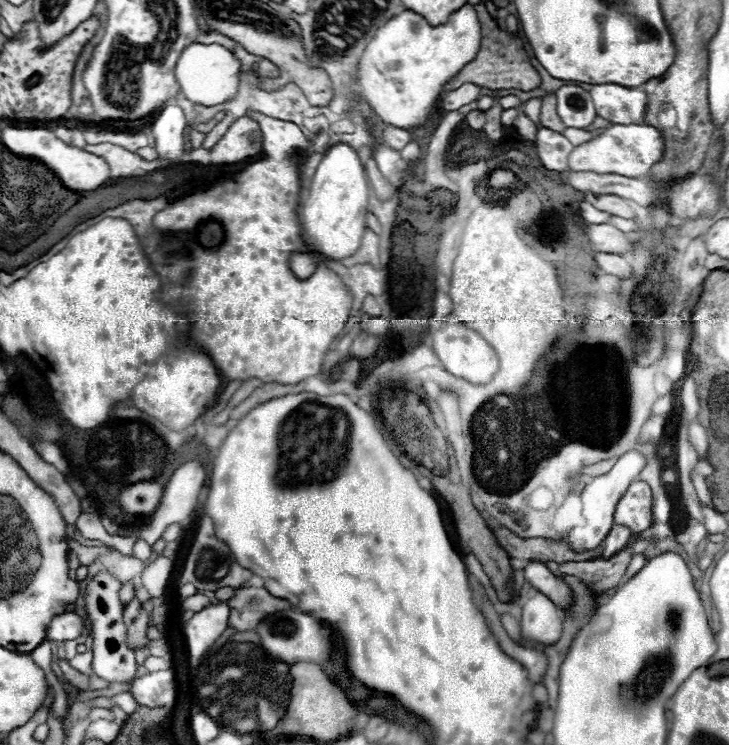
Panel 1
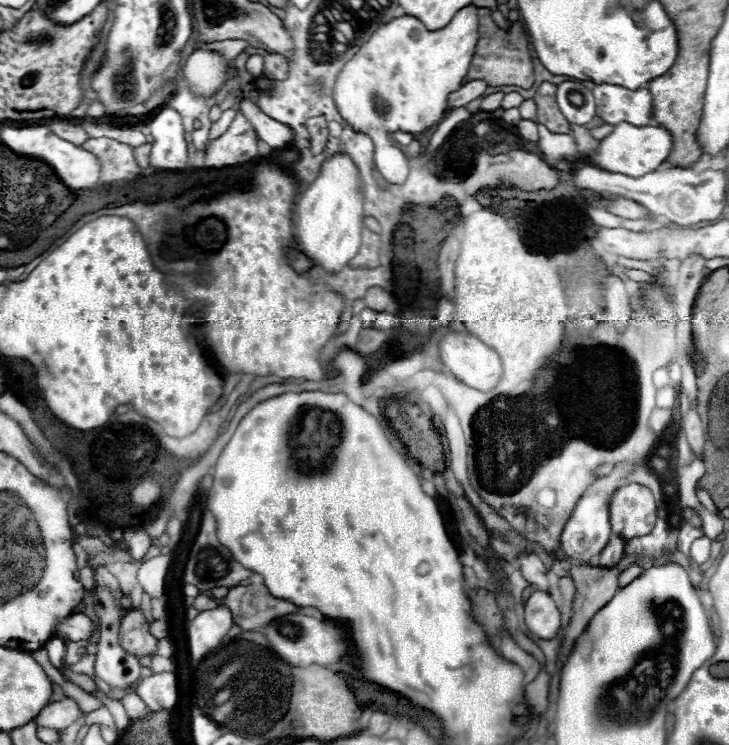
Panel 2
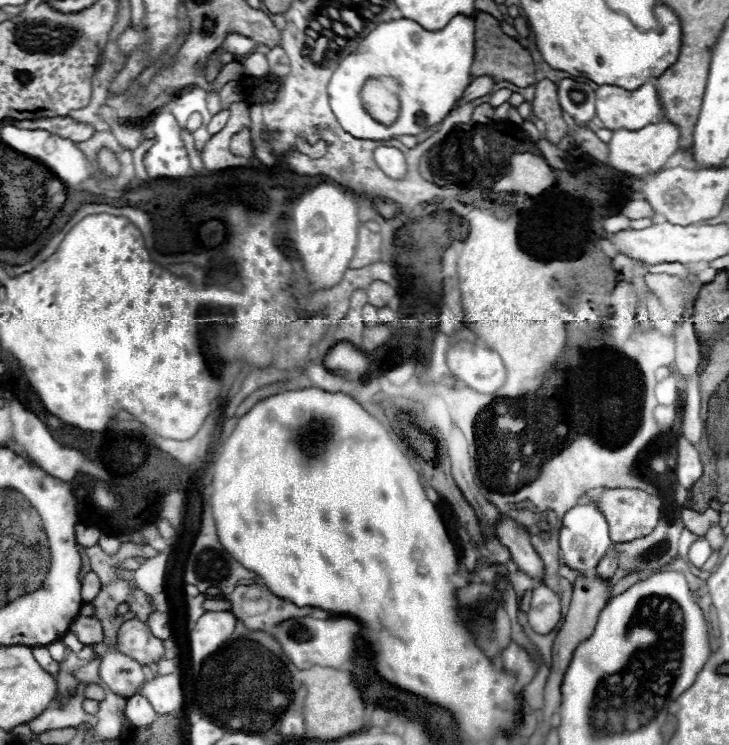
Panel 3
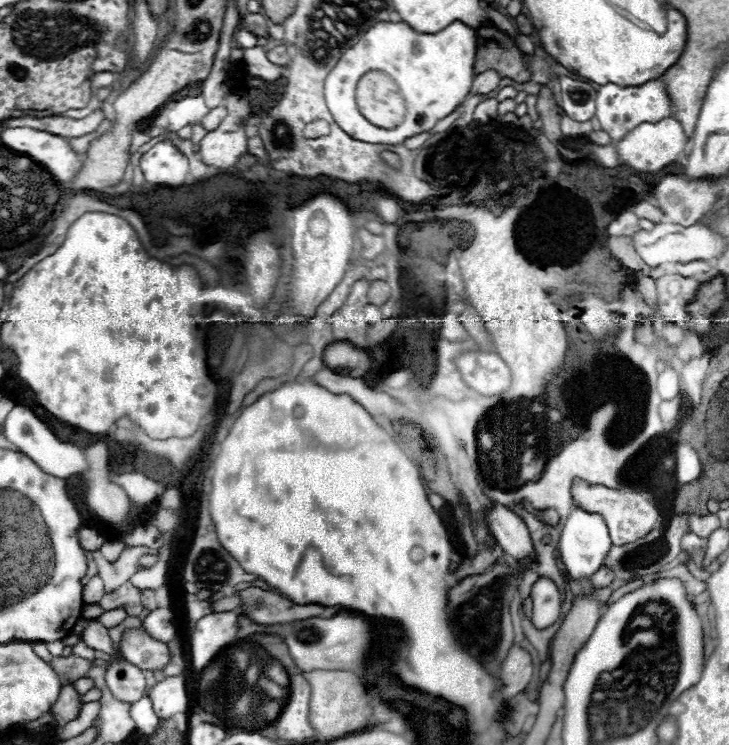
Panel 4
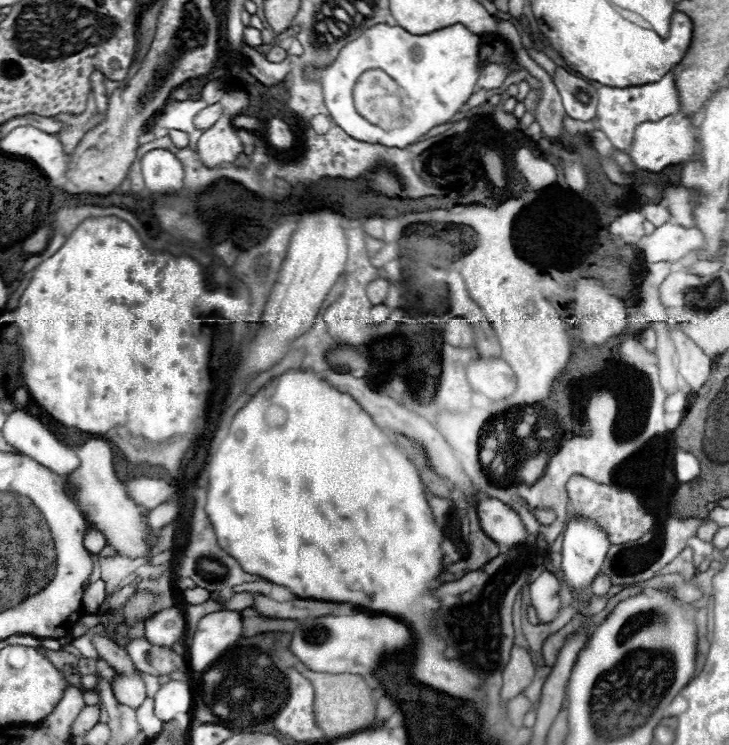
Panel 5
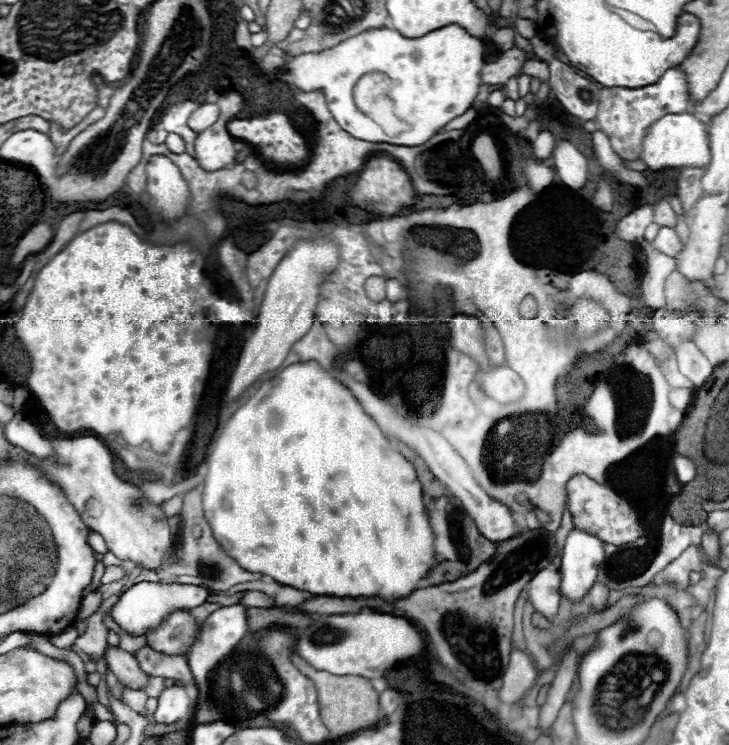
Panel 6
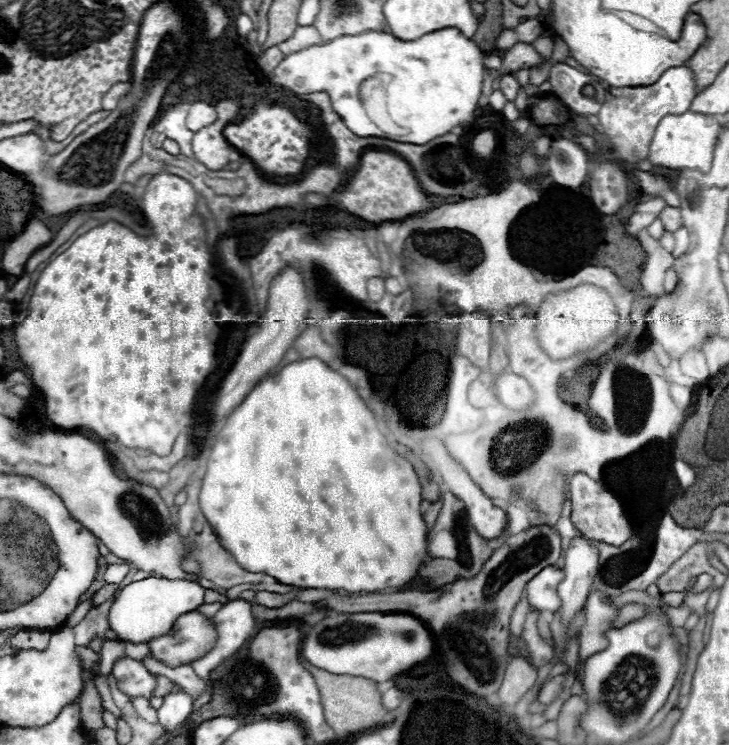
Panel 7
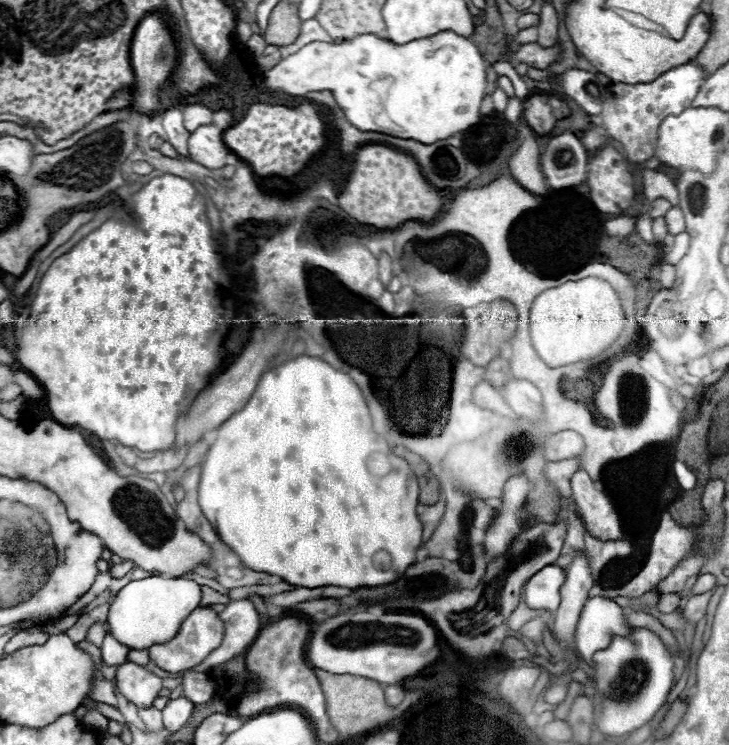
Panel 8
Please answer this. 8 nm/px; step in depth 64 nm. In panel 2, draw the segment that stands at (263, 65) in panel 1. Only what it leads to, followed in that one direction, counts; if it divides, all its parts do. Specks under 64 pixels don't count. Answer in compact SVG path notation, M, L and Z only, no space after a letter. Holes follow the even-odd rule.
M264 54L264 74L272 80L284 80L288 76L288 62L282 54Z

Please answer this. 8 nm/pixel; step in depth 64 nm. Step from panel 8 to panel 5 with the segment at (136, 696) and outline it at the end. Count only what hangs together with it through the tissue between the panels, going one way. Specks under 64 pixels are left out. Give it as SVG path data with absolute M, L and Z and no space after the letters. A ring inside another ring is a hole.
M94 638L94 646L102 660L106 660L120 676L134 676L138 670L134 668L134 662L130 660L128 652L112 642L110 638Z

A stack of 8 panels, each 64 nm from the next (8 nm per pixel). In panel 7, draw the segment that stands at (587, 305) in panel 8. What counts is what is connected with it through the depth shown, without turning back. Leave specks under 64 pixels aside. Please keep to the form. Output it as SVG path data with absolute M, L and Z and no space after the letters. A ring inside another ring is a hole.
M580 284L576 288L550 294L538 306L534 322L538 344L552 360L564 360L574 354L594 350L620 328L620 316L610 294L594 284Z

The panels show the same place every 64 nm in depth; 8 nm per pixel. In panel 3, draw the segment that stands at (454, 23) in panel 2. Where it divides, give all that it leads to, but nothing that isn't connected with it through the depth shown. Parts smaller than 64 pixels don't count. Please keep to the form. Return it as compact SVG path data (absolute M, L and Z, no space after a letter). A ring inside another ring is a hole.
M464 16L452 18L450 24L438 32L428 32L406 18L378 24L332 72L328 102L338 124L354 138L386 142L406 134L422 134L442 122L472 82L474 32L474 18ZM366 78L388 78L394 82L394 90L400 98L400 116L392 126L378 124L362 108L360 88Z

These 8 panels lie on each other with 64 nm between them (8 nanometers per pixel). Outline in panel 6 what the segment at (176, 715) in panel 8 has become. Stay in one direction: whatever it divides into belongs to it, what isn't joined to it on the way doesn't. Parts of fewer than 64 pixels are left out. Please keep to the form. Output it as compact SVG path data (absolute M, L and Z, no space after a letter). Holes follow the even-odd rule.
M174 684L158 696L158 708L154 712L154 720L158 724L166 724L166 726L174 724L182 716L188 714L190 706L192 706L192 698L190 698L188 690L180 684Z

